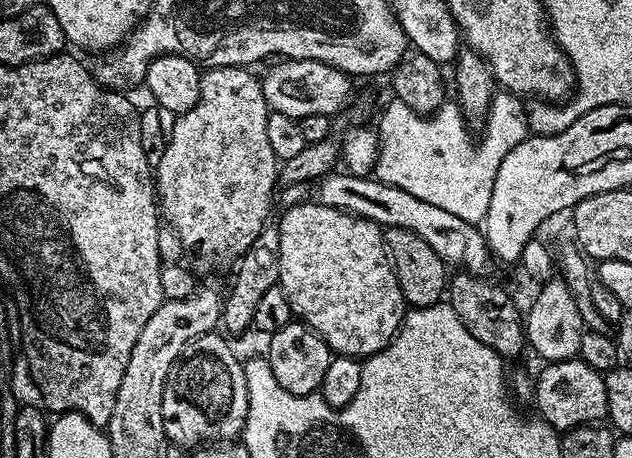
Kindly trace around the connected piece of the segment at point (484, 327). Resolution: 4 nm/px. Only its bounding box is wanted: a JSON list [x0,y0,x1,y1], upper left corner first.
[450,271,526,359]

